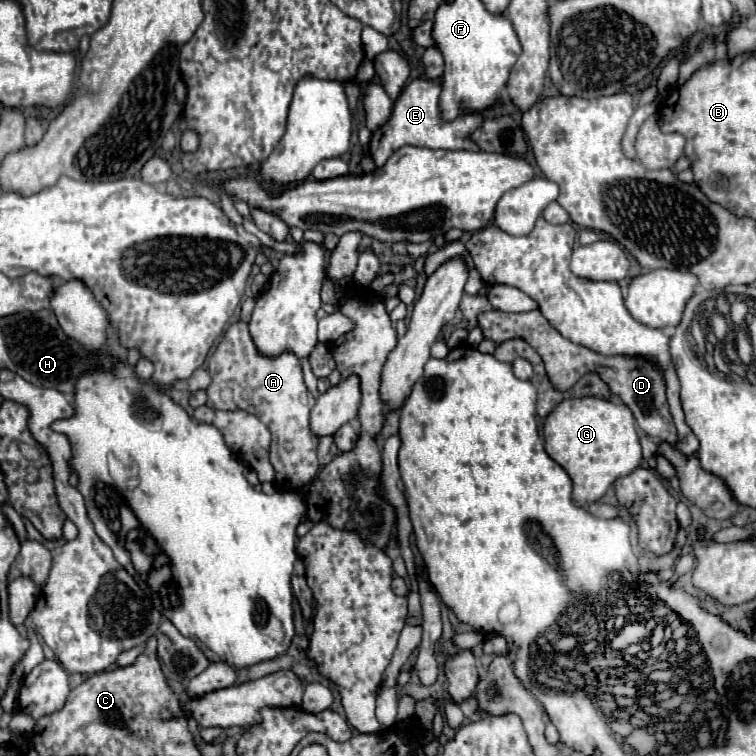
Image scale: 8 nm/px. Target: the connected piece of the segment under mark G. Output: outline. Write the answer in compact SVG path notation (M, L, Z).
M592 396L568 398L548 414L544 422L544 448L572 478L572 500L576 506L598 502L618 478L630 474L642 462L642 448L628 406Z

